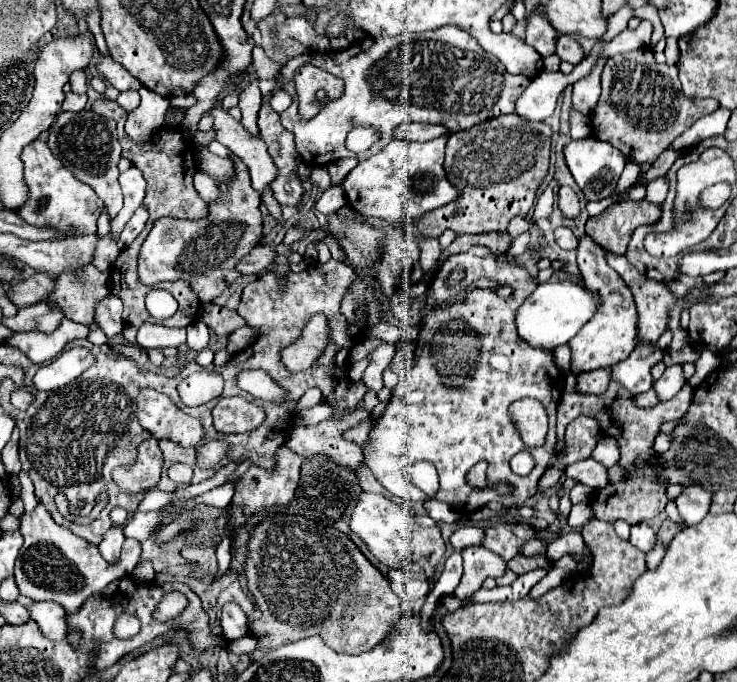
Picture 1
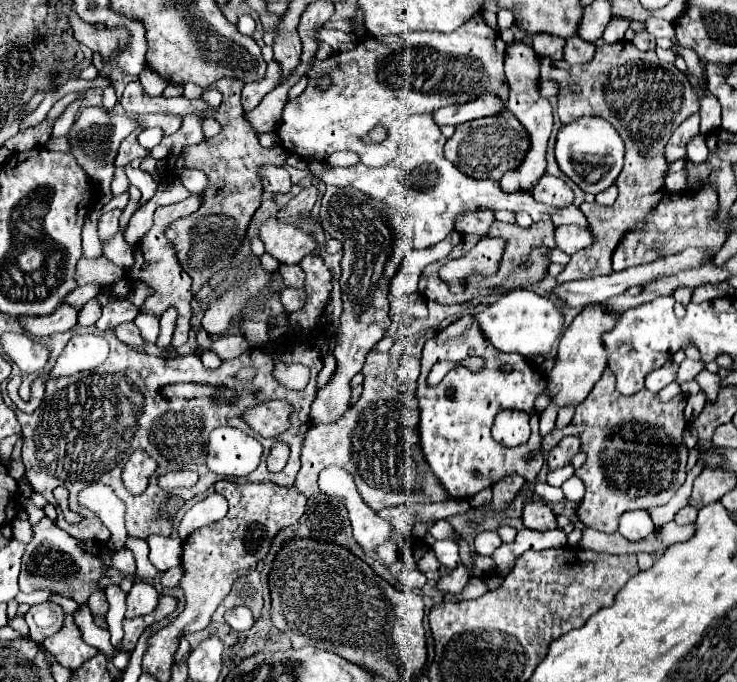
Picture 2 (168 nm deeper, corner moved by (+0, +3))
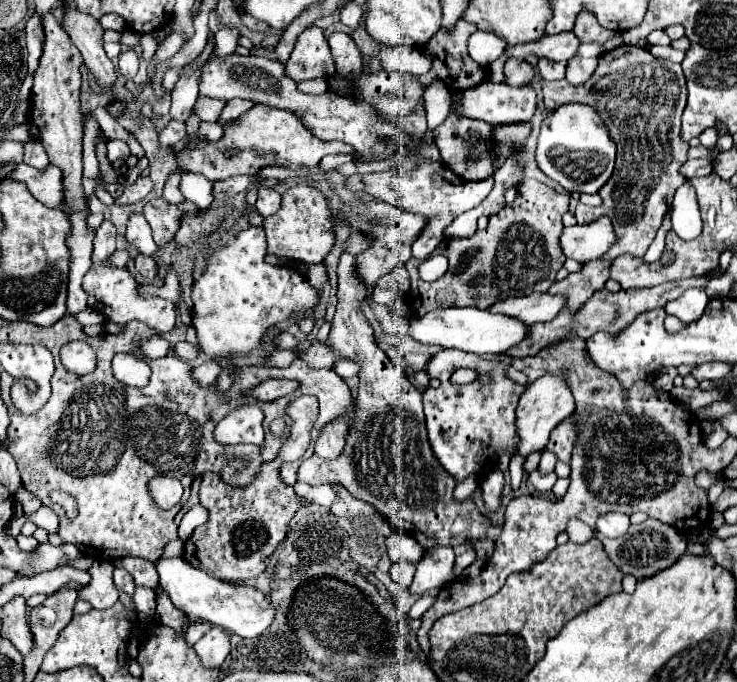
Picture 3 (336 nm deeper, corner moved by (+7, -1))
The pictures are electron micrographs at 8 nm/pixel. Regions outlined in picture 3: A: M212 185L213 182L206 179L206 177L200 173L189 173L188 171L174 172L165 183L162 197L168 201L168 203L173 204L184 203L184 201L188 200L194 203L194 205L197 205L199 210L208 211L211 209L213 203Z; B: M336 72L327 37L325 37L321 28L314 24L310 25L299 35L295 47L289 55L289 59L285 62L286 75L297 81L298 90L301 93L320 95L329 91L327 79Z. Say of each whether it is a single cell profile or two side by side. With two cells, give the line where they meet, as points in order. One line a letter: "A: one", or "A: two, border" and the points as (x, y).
A: two, border (181, 172), (178, 188), (187, 199)
B: two, border (326, 80), (323, 77), (316, 77), (297, 82)

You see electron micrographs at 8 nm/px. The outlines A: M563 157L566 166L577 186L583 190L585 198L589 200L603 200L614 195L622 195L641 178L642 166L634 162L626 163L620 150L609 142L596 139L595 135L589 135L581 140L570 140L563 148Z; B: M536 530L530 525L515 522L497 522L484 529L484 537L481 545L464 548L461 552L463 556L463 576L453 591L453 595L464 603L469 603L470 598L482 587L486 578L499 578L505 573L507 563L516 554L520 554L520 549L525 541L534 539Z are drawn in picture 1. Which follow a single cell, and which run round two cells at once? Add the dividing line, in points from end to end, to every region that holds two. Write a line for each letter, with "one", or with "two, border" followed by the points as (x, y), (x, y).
A: two, border (626, 163), (618, 177), (612, 192), (613, 195)
B: two, border (481, 545), (500, 555), (507, 562)

